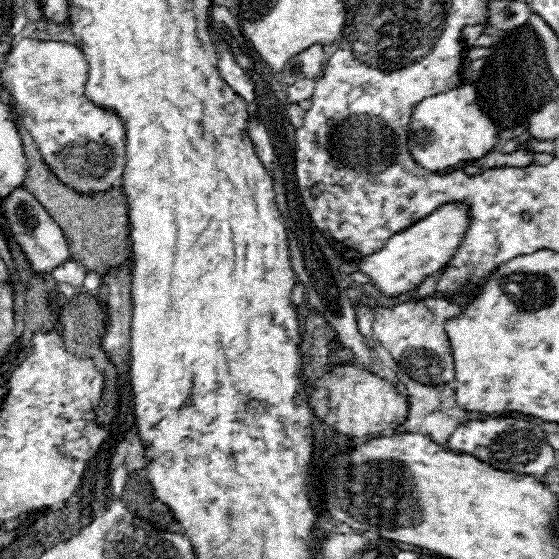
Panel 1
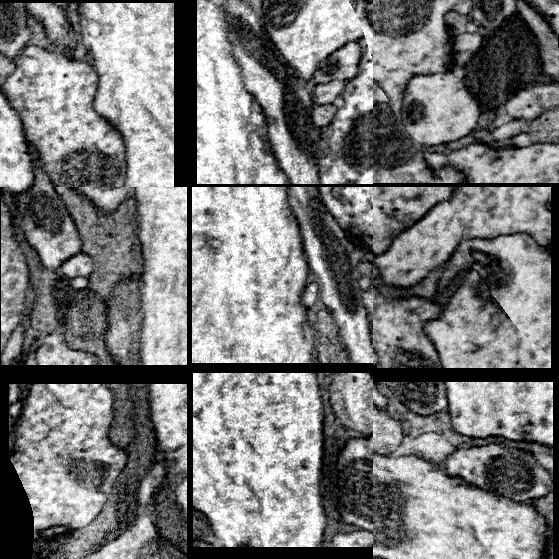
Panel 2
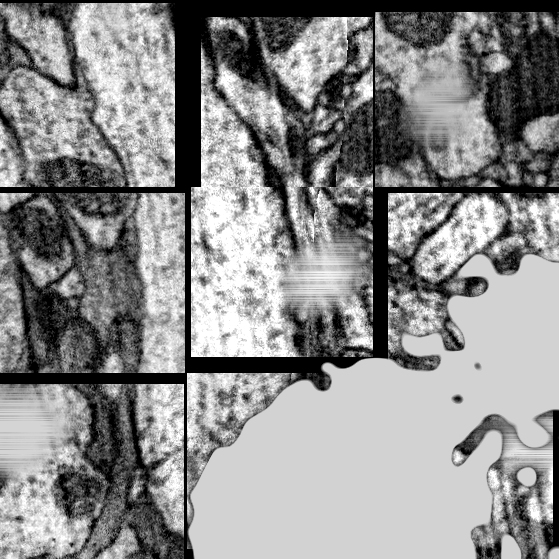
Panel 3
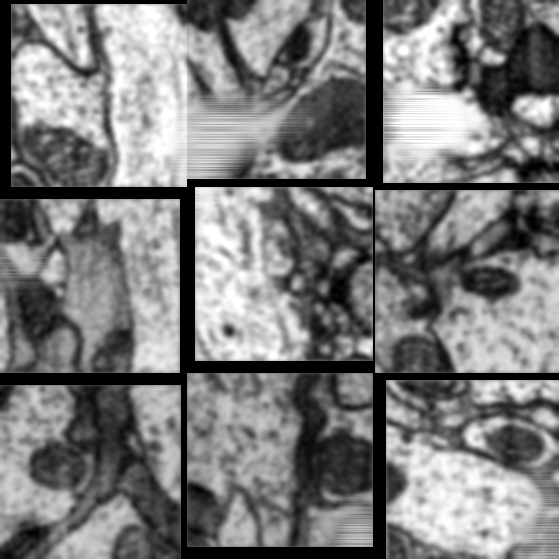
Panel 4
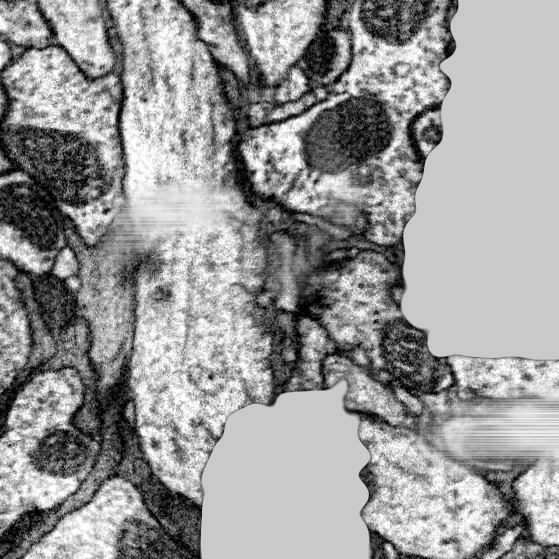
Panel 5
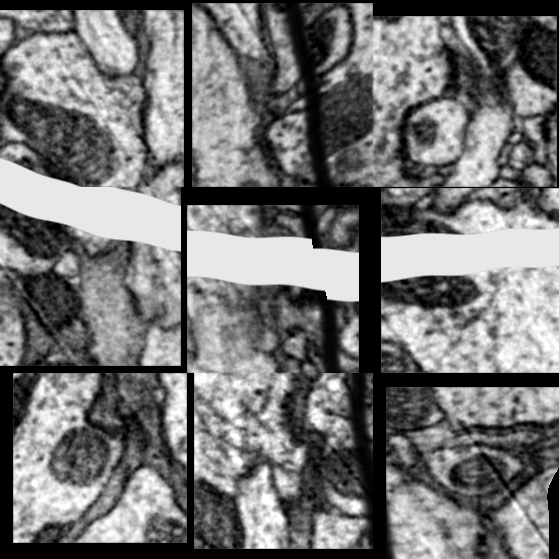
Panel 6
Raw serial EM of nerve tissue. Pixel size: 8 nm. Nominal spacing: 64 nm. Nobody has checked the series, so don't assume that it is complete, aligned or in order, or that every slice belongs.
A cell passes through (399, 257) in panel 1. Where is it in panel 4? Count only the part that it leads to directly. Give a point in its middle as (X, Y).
(475, 207)

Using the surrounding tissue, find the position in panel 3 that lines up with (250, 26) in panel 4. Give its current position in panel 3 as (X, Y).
(289, 60)

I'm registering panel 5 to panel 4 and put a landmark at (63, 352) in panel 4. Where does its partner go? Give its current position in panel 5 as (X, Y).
(79, 339)

